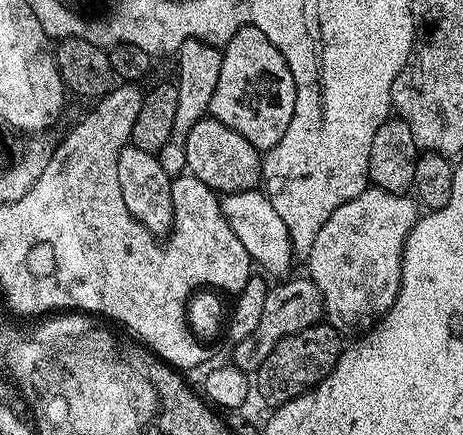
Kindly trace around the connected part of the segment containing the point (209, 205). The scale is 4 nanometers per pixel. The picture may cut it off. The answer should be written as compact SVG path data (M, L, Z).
M188 38L186 42L181 43L175 51L175 59L177 58L177 78L175 77L175 85L179 92L179 105L175 108L175 124L173 125L173 137L162 148L160 152L161 163L163 168L170 176L175 176L171 180L171 202L173 226L181 226L181 230L185 230L185 234L221 234L221 238L234 238L235 234L227 224L226 218L222 214L220 197L217 192L208 188L207 184L203 184L195 175L182 171L185 170L185 137L187 132L191 132L191 128L195 128L195 124L203 117L209 114L209 105L211 104L211 96L215 92L215 84L219 84L219 68L221 67L221 50L216 46L200 42L198 38Z

